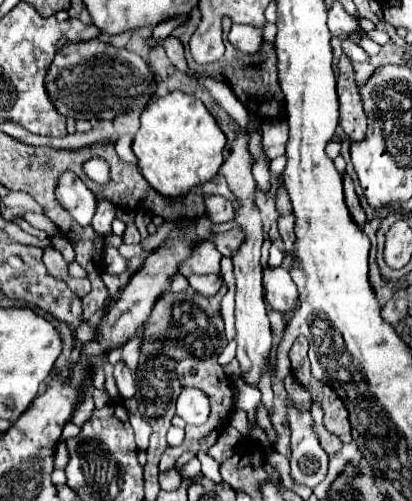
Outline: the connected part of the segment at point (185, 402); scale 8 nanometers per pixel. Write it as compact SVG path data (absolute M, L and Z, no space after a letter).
M182 389L176 401L176 415L188 425L200 425L208 419L210 401L200 389Z

